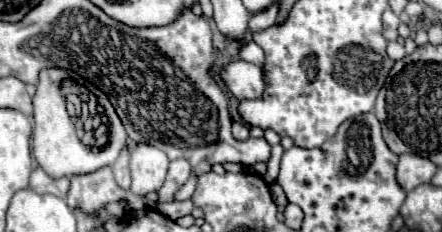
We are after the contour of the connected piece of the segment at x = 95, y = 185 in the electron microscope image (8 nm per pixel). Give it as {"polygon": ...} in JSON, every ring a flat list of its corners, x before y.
{"polygon":[[101,168,91,174,81,174,71,178,71,188,67,194,67,204,69,208,79,208,81,212,97,214,105,210,105,206,113,200,125,200,131,204,131,210,141,210,141,208,153,208,155,202,143,202,145,198,137,198,137,202,131,202,131,192,123,190,117,186,111,168]]}

